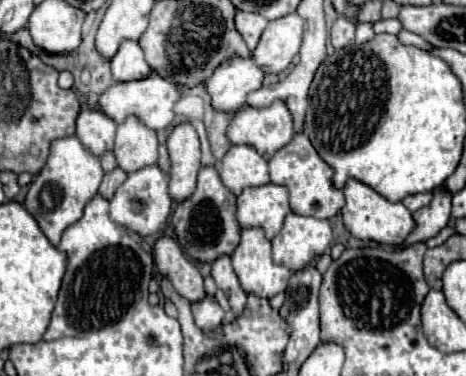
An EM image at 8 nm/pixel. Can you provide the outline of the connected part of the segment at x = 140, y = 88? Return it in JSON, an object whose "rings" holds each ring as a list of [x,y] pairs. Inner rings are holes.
{"rings":[[[151,73],[151,77],[143,81],[129,81],[129,83],[115,83],[109,89],[101,93],[97,99],[97,107],[111,117],[115,123],[123,123],[127,117],[137,117],[143,125],[147,125],[153,131],[165,129],[173,121],[173,105],[179,99],[179,89],[175,83],[159,77],[157,73]]]}

